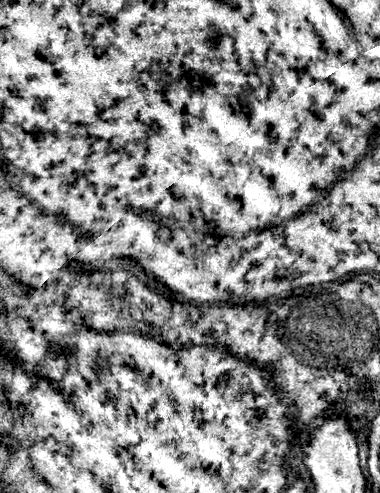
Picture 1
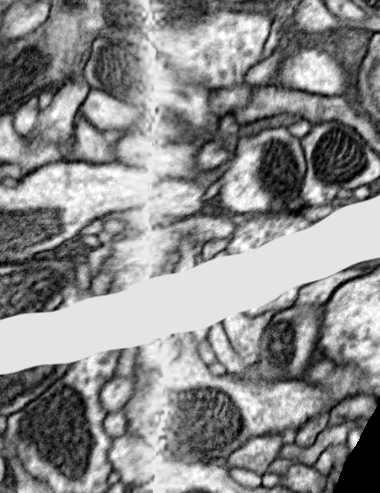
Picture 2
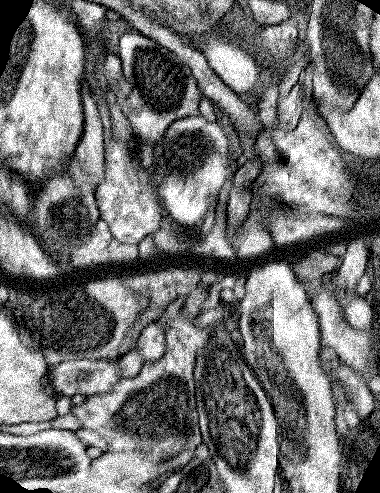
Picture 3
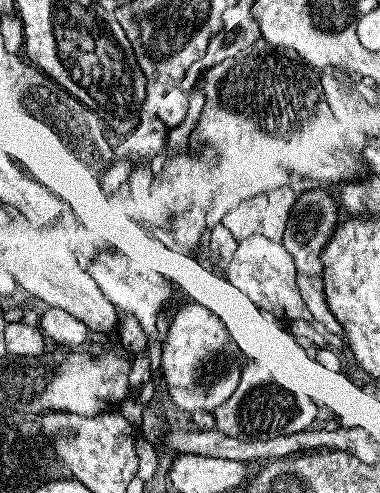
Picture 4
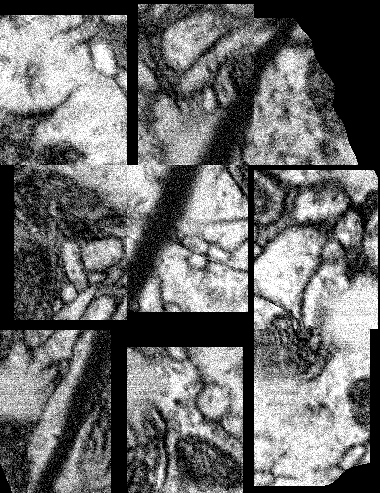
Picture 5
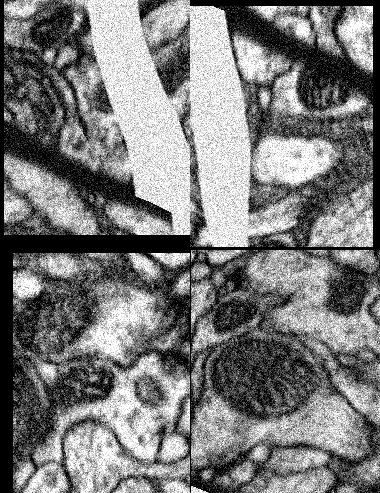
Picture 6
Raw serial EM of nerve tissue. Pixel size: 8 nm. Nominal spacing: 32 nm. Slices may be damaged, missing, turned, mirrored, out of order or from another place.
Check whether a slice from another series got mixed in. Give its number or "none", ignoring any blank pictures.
1

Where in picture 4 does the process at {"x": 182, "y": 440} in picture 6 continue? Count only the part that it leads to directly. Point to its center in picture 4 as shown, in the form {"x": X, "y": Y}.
{"x": 134, "y": 492}

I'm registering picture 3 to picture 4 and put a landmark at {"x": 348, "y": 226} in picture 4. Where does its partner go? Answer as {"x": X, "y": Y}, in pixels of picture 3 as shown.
{"x": 33, "y": 178}

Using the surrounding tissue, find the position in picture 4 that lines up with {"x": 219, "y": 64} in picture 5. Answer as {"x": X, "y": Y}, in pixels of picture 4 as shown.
{"x": 229, "y": 439}

